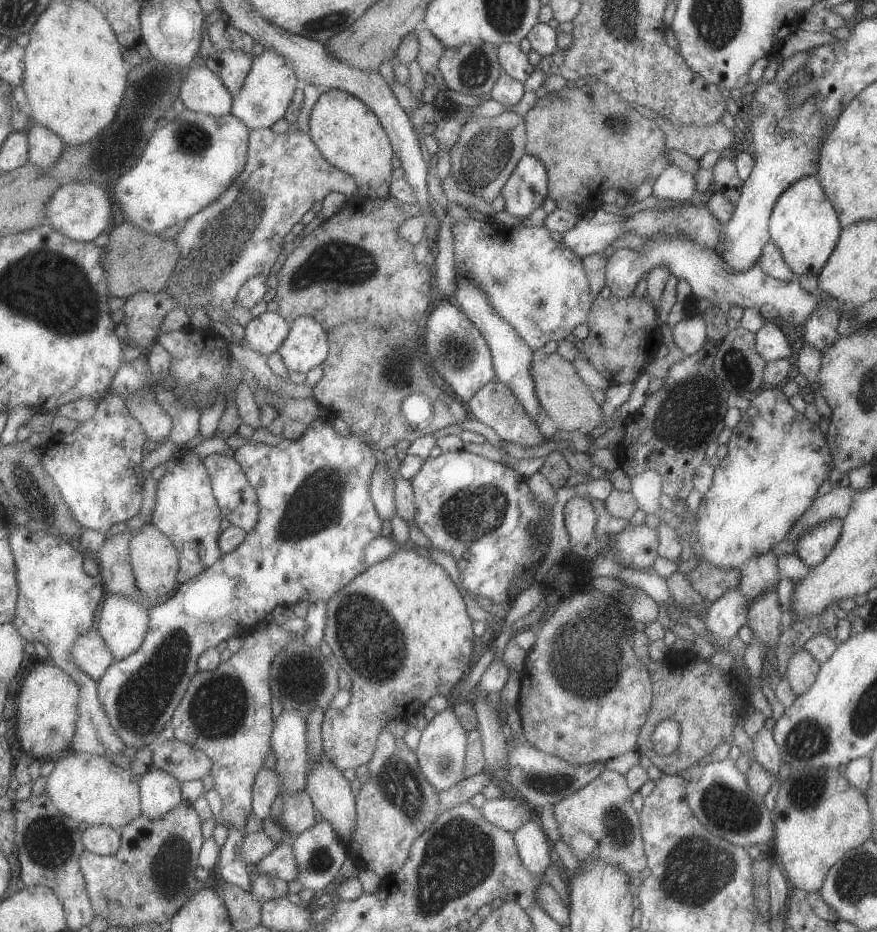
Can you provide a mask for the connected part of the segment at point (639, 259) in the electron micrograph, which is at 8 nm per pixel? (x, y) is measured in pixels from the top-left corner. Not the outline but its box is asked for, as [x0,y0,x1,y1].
[604,237,822,326]

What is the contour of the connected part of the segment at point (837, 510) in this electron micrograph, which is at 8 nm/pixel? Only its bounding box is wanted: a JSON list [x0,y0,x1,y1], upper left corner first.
[788,486,856,542]

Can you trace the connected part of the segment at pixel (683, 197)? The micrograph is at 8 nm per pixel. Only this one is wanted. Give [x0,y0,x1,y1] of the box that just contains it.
[651,164,697,202]

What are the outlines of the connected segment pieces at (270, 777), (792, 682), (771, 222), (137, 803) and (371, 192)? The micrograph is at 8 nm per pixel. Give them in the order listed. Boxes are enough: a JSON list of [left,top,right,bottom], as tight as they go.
[[254,769,281,820],[785,647,819,696],[768,175,841,278],[45,752,144,831],[309,89,396,199]]

